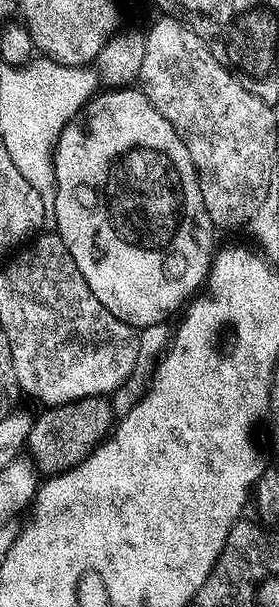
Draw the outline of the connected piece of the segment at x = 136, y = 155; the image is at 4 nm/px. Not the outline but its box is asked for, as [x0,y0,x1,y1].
[54,89,216,329]

